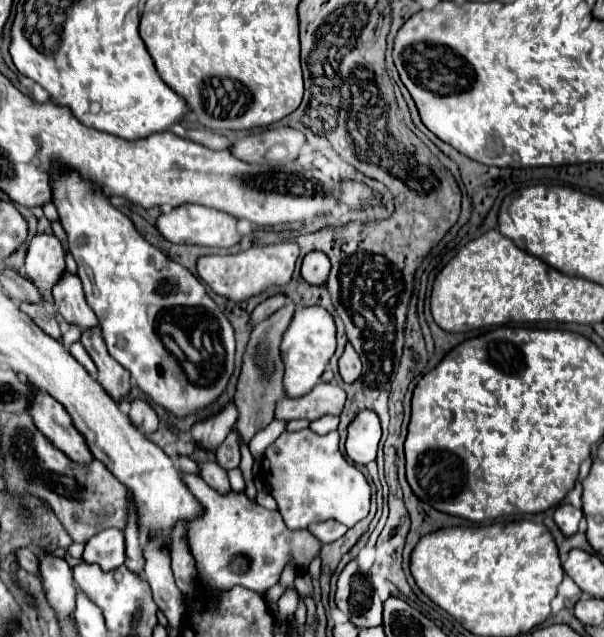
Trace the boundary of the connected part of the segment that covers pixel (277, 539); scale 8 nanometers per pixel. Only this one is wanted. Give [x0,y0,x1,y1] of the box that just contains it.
[182,472,322,594]

